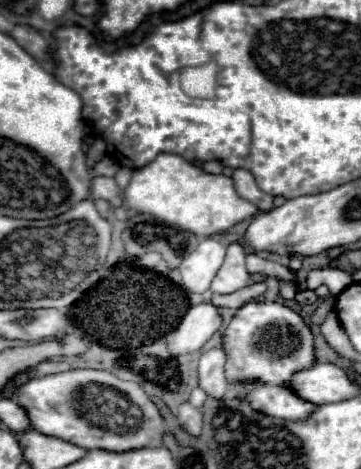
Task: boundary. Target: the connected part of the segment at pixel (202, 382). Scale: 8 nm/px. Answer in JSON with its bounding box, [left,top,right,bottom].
[199,348,229,396]

